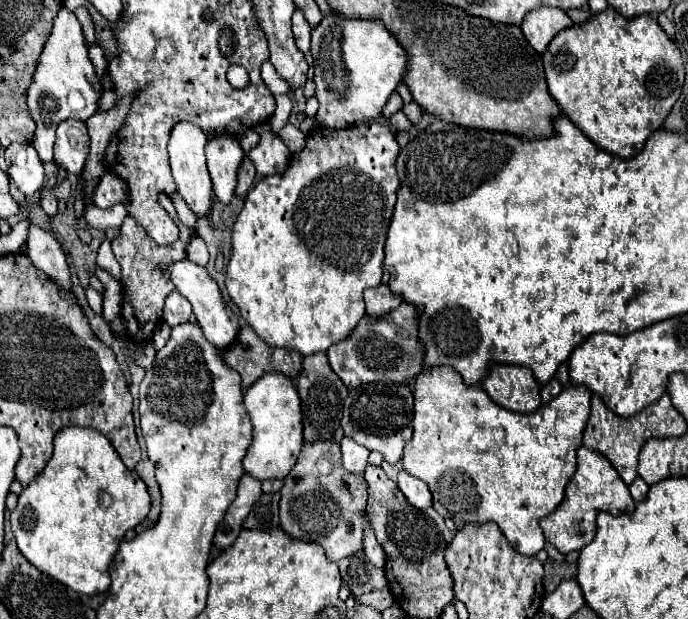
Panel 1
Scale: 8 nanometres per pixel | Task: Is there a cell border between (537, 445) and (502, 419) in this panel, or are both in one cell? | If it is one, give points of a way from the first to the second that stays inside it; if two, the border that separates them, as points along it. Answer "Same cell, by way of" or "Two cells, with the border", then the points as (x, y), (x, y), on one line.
Same cell, by way of (519, 435)

